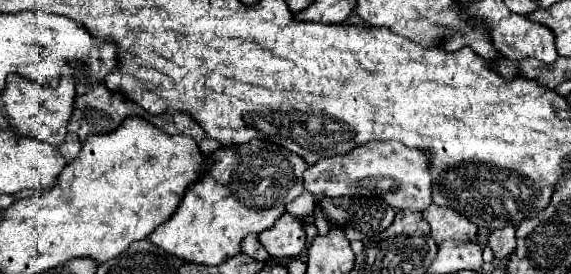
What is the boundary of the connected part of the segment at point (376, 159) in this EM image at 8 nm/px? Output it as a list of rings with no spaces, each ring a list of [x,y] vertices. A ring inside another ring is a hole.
[[[369,141],[359,145],[345,155],[333,155],[325,157],[313,167],[309,167],[303,173],[305,189],[315,195],[315,201],[321,201],[321,197],[341,197],[341,195],[365,195],[365,197],[381,197],[395,209],[411,209],[411,211],[423,211],[433,203],[431,197],[431,151],[421,147],[407,147],[399,141]]]

